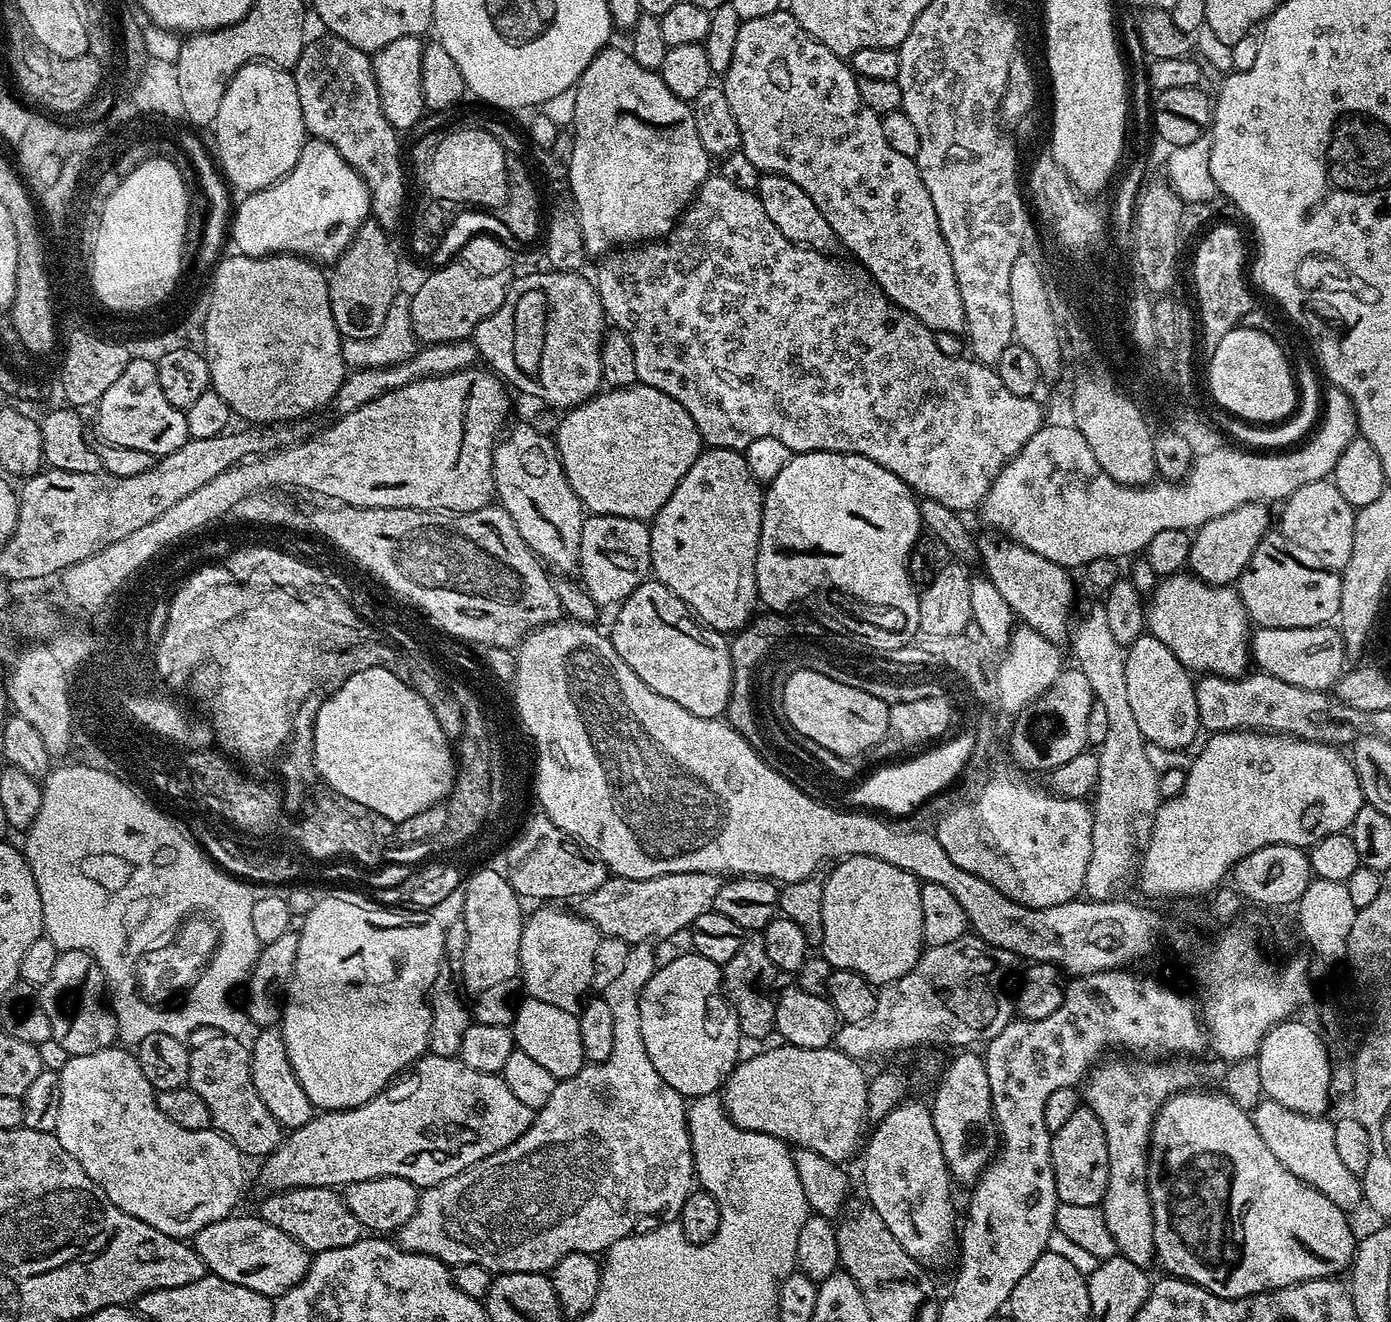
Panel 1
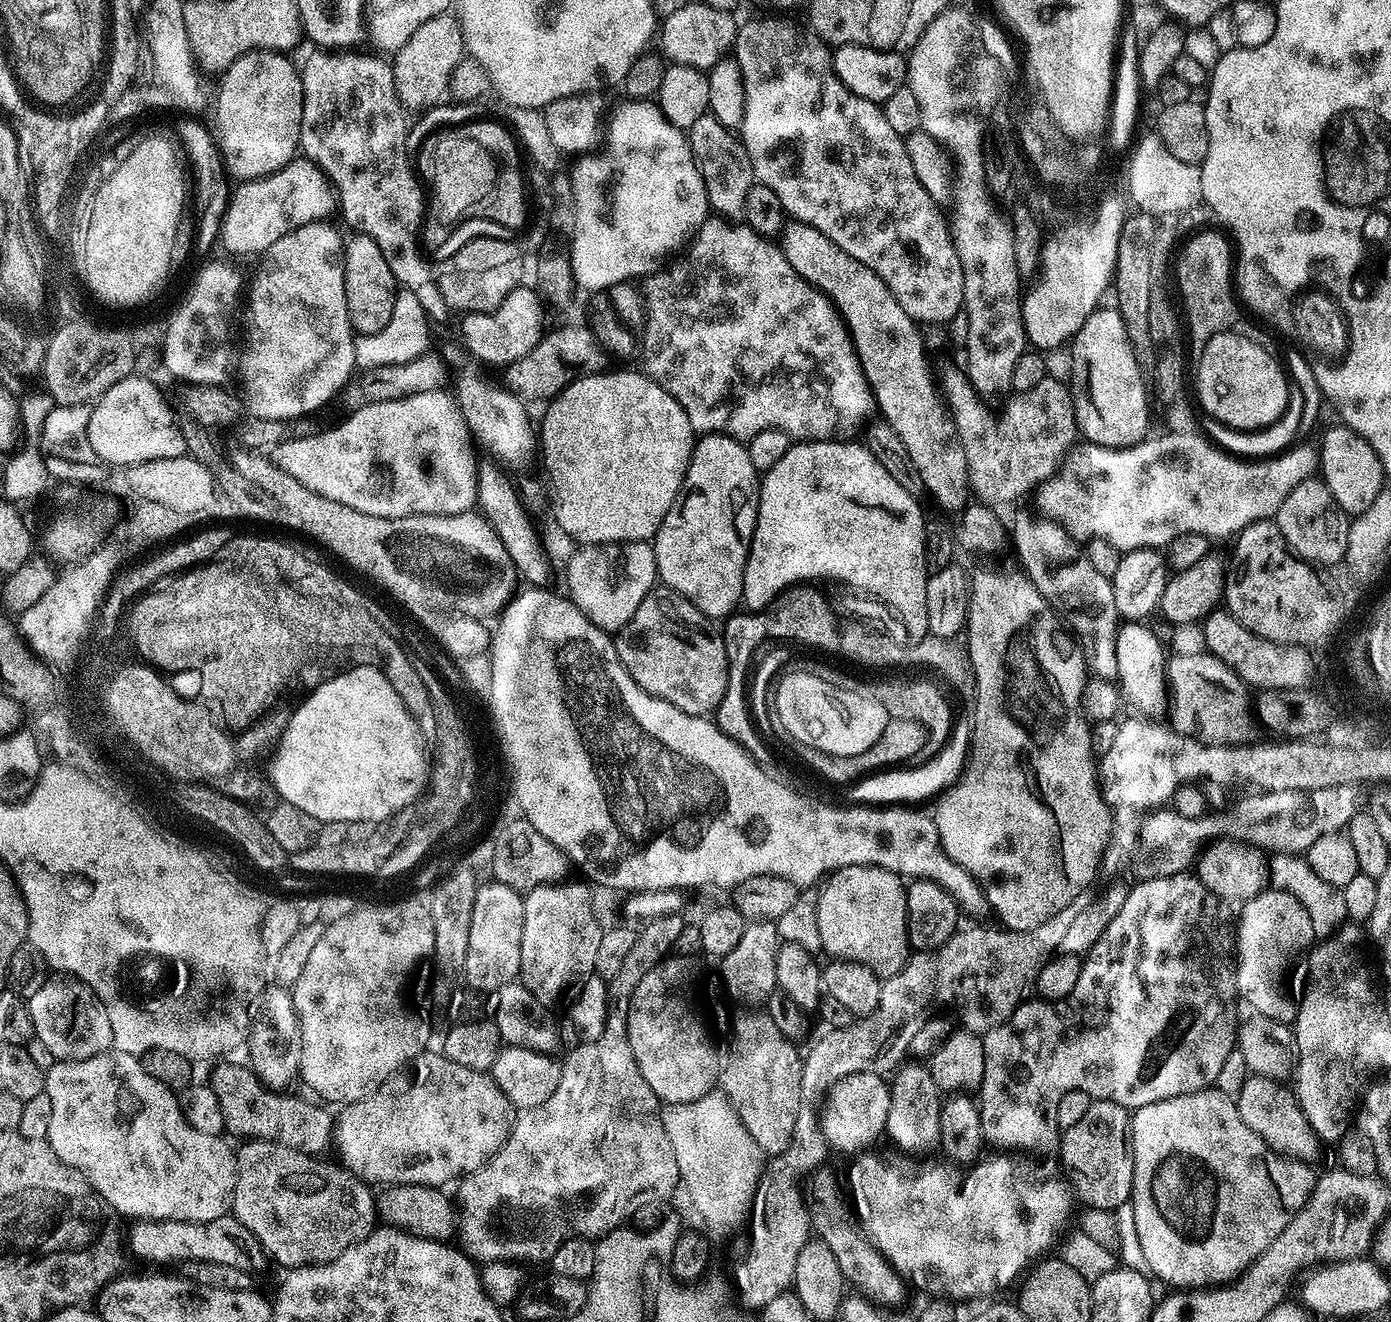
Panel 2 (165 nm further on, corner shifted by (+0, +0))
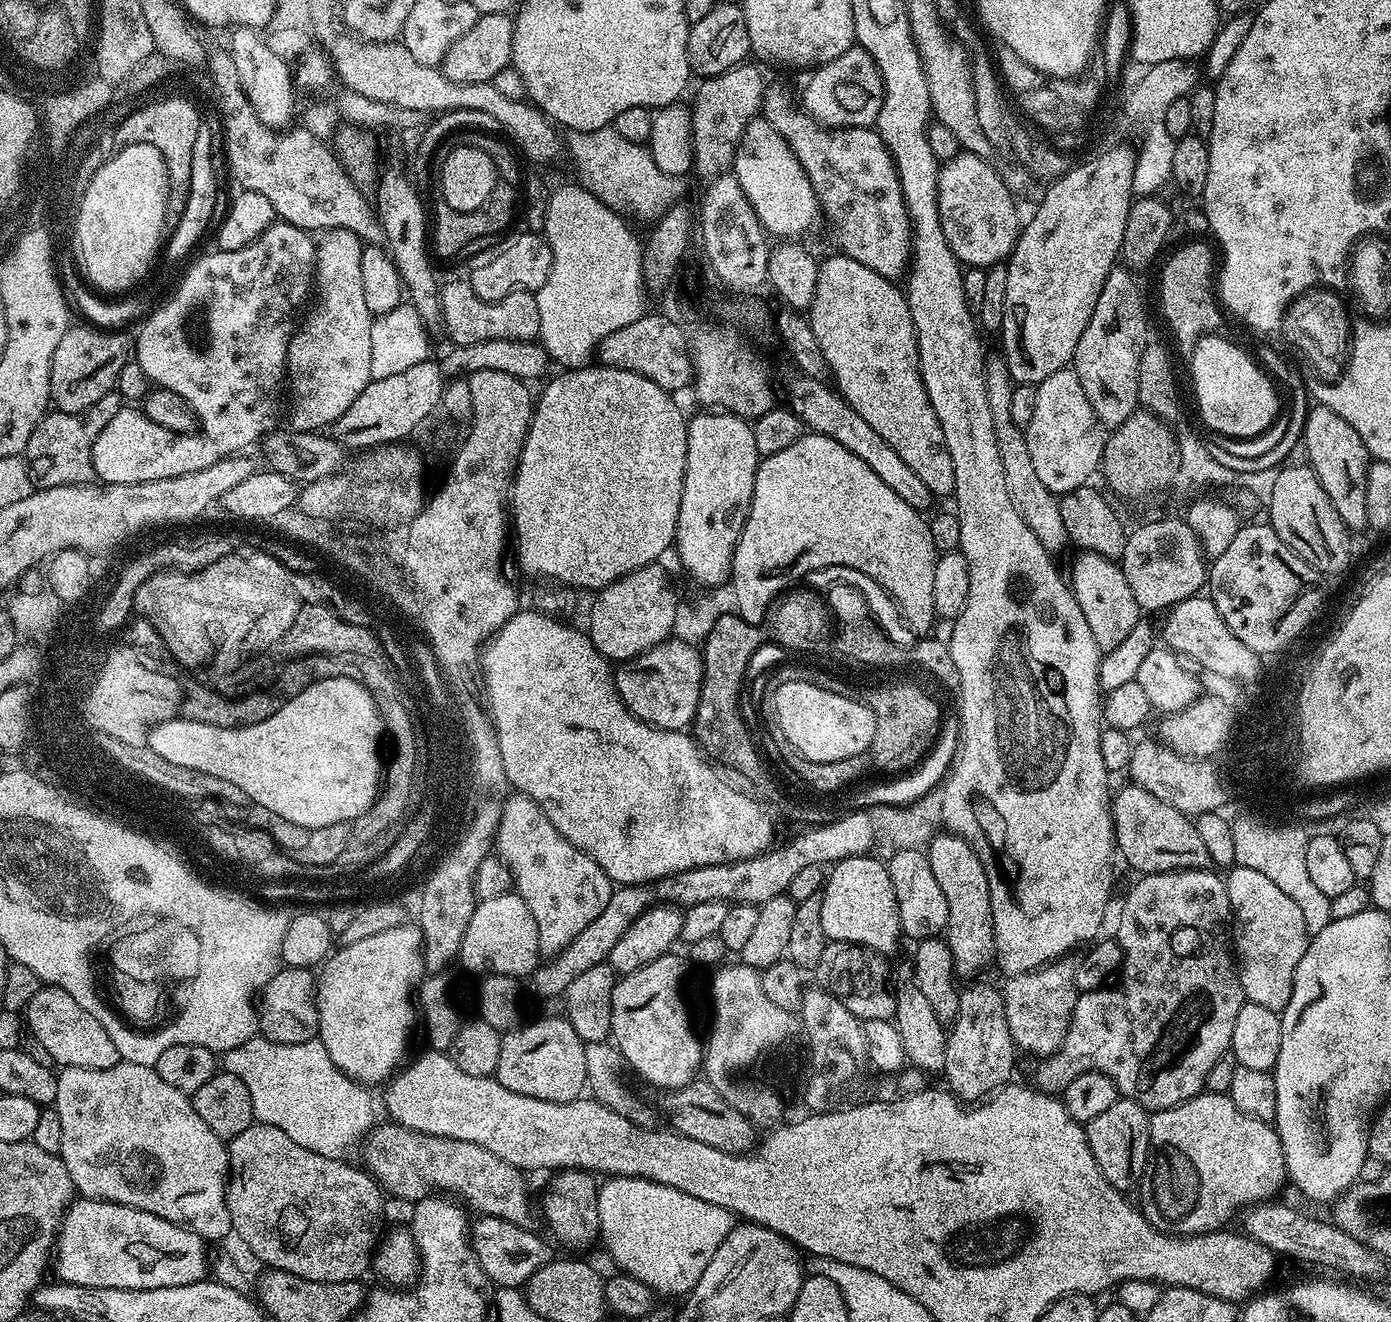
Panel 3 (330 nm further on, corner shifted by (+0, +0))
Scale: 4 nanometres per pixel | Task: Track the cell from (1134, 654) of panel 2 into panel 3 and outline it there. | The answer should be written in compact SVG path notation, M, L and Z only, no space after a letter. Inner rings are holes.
M1080 552L1077 557L1076 565L1072 568L1072 580L1070 576L1070 587L1076 596L1078 606L1082 606L1082 614L1086 614L1086 623L1090 626L1090 634L1094 634L1094 642L1100 648L1101 653L1109 652L1126 639L1126 634L1130 634L1130 630L1134 630L1134 626L1142 619L1142 610L1138 602L1134 602L1130 582L1126 582L1126 574L1117 561L1107 560L1093 552Z

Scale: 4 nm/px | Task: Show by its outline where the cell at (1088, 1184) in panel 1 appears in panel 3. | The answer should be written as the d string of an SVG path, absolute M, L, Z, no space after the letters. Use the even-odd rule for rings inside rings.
M1118 1098L1110 1110L1098 1114L1088 1125L1088 1145L1098 1170L1118 1191L1127 1193L1128 1188L1135 1189L1144 1176L1144 1167L1148 1164L1148 1122L1150 1116L1136 1100Z

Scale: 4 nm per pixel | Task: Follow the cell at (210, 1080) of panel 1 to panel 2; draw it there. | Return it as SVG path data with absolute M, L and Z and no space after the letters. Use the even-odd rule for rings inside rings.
M220 1062L213 1067L217 1068L212 1072L210 1086L222 1102L229 1133L239 1138L277 1140L282 1146L290 1146L290 1150L314 1157L324 1154L332 1142L334 1144L334 1116L327 1112L329 1109L323 1103L315 1099L303 1100L300 1096L284 1096L288 1094L267 1088L249 1067L228 1063L232 1062Z

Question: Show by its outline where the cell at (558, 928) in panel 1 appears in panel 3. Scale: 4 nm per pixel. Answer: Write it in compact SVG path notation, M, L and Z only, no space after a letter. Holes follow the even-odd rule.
M523 794L509 795L496 831L495 851L512 873L517 896L530 906L538 922L541 957L553 958L574 942L598 914L602 914L614 887L608 875L580 848L576 848L546 818L542 809Z

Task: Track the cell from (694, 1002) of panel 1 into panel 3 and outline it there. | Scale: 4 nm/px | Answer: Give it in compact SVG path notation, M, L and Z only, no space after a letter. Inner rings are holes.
M669 954L629 976L620 976L612 999L611 1039L624 1056L624 1064L646 1083L667 1090L686 1087L697 1079L704 1059L701 1037L699 1040L692 1029L692 1016L680 989L684 984L685 964L681 960L676 954Z

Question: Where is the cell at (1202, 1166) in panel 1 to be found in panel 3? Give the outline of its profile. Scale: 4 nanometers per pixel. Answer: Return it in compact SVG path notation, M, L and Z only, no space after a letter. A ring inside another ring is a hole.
M1205 1090L1178 1106L1151 1113L1148 1164L1138 1185L1138 1207L1149 1224L1159 1232L1182 1237L1223 1229L1227 1225L1224 1223L1236 1211L1239 1213L1279 1197L1276 1195L1283 1184L1286 1184L1284 1151L1275 1127L1258 1118L1250 1118L1250 1114L1242 1114L1227 1094Z

